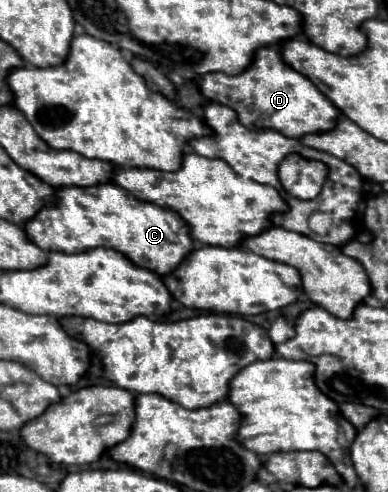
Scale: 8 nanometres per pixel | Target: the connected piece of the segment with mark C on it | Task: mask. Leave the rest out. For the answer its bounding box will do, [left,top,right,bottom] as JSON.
[25,184,193,276]

